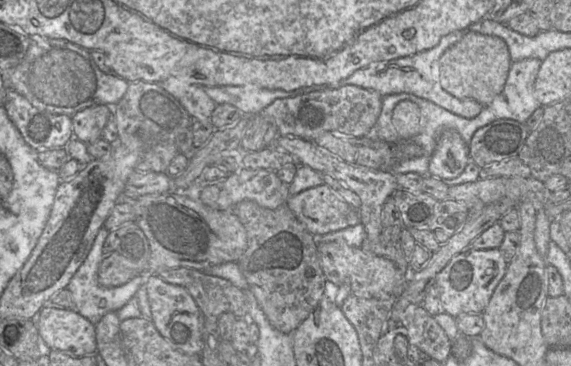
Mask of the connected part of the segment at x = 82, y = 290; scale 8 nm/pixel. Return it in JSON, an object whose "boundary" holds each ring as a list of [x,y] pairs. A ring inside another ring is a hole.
{"boundary":[[[104,226],[99,230],[88,256],[67,285],[67,289],[72,294],[75,310],[94,325],[96,325],[107,312],[116,312],[121,309],[131,298],[136,296],[140,286],[145,283],[145,275],[137,275],[121,286],[105,288],[99,285],[97,272],[103,259],[102,248],[108,233],[109,231]]]}

